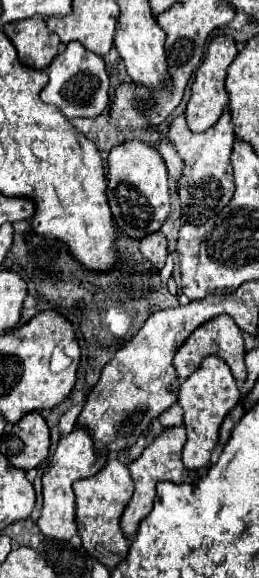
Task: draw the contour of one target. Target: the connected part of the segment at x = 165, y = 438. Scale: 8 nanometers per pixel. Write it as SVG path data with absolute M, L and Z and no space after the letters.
M176 426L176 428L168 428L164 430L144 452L142 456L132 462L128 468L130 468L130 474L132 474L132 480L134 480L134 496L130 498L124 514L122 514L122 520L120 520L120 526L122 526L122 532L124 536L130 540L134 538L136 530L138 530L138 524L140 520L152 510L154 506L154 496L156 496L156 484L160 480L170 480L174 484L186 484L186 482L194 482L198 476L194 470L188 470L184 464L182 464L182 458L180 458L180 452L182 452L182 446L186 442L186 428L184 426Z

